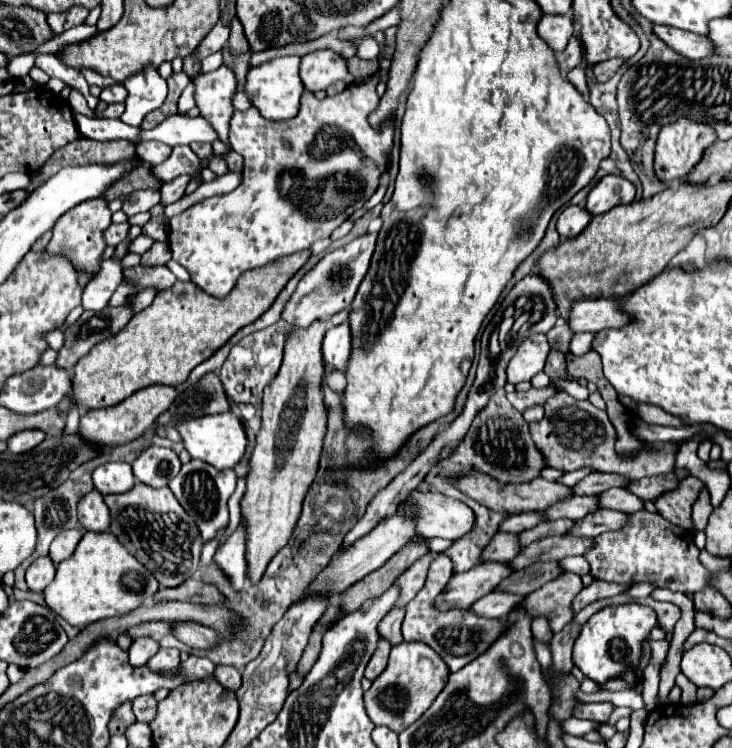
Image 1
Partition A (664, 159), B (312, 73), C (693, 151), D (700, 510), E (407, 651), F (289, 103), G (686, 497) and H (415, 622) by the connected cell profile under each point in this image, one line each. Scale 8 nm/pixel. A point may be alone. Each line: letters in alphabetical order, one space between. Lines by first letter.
A C
B
D
E
F
G
H

